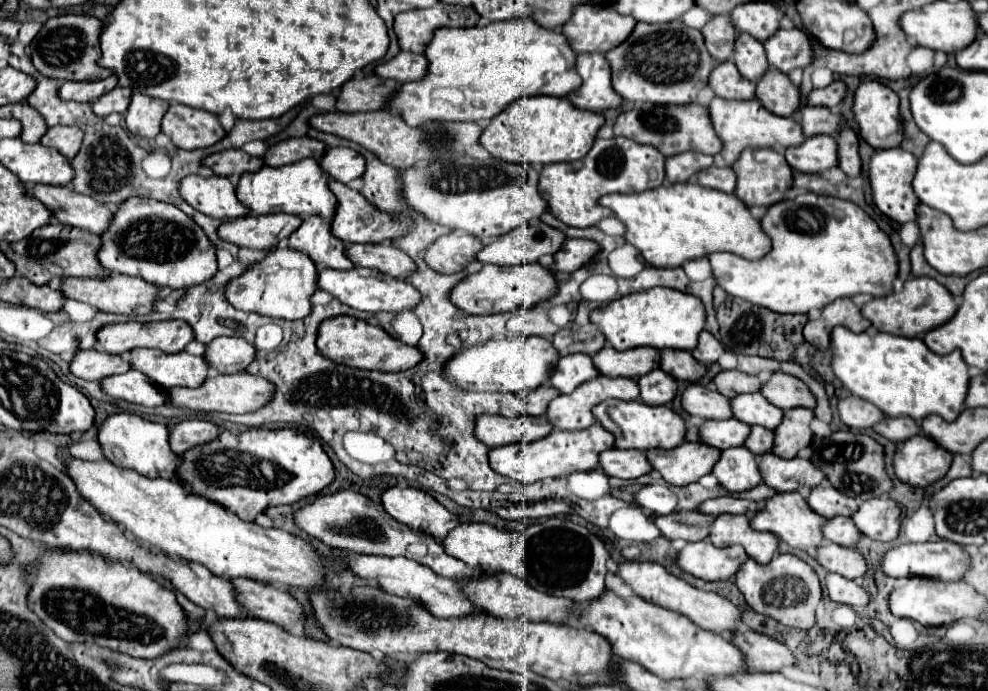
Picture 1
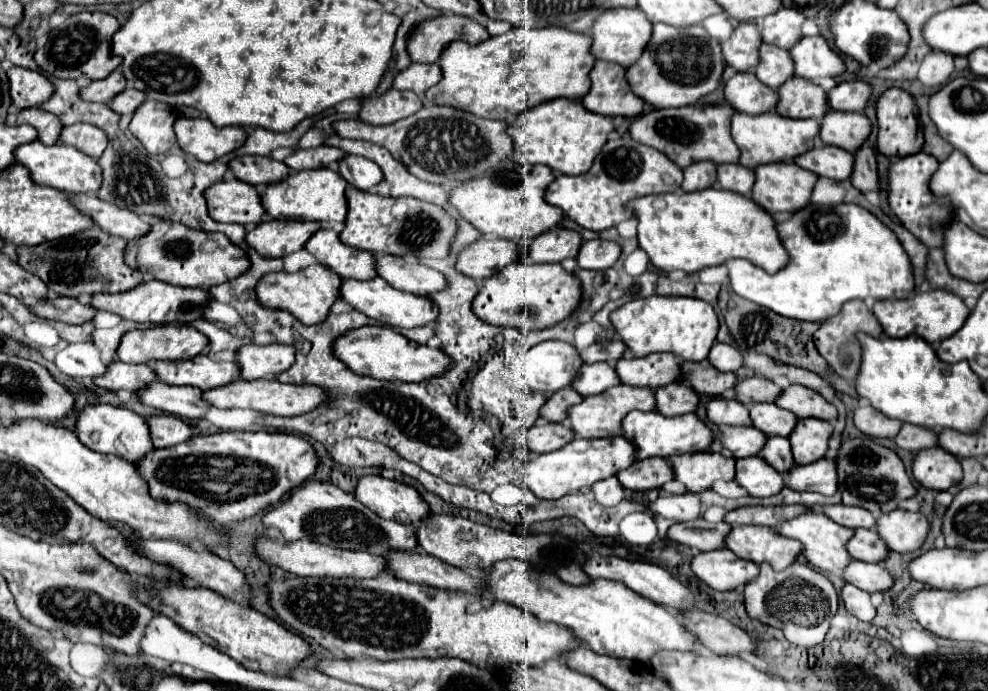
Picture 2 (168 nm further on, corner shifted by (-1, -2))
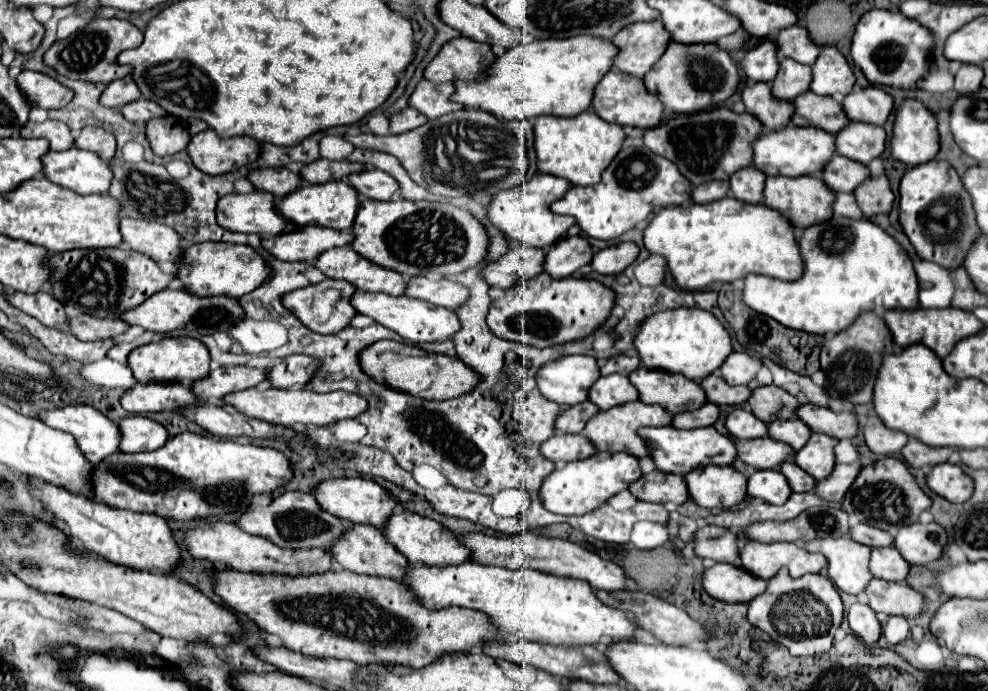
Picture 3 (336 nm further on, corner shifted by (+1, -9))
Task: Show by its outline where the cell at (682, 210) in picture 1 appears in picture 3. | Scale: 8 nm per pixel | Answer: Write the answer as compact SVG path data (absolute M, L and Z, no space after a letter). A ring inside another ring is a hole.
M732 196L714 200L708 204L690 206L668 206L654 214L648 228L644 230L644 246L650 254L666 258L666 266L674 282L682 290L704 290L712 282L732 282L744 278L746 274L764 274L780 280L796 280L802 276L802 256L798 252L796 238L792 234L792 224L780 216L780 212L768 210L764 204L740 202Z

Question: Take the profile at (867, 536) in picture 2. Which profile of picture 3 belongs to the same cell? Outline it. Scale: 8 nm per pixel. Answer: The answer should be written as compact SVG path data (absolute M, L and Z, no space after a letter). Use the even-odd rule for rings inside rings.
M894 546L872 548L870 554L870 572L874 578L882 578L888 582L904 582L910 564L902 560L900 552Z

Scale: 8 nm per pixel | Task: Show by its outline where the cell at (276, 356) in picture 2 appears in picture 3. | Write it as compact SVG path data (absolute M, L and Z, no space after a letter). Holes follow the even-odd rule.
M292 354L286 356L280 364L270 366L266 374L272 388L294 388L294 386L306 386L306 382L312 378L316 368L318 362L312 360L310 356Z

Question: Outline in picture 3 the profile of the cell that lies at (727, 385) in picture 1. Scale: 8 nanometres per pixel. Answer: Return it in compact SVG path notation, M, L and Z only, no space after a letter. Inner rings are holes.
M772 384L754 388L748 398L748 408L758 420L768 424L776 418L792 418L794 410L798 408L798 400L786 390Z

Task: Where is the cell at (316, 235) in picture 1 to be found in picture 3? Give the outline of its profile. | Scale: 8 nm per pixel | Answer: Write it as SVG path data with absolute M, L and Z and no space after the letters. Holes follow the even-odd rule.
M350 246L330 248L322 252L316 258L316 268L320 268L328 278L350 282L356 290L402 296L406 286L406 280L398 272L362 258Z

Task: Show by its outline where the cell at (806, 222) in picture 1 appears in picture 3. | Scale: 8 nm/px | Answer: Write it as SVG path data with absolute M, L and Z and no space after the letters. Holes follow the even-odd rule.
M832 216L822 224L808 226L802 238L798 240L798 248L804 260L804 274L798 280L786 282L760 274L748 274L744 278L744 290L742 290L742 300L752 310L774 318L786 328L824 336L848 328L858 316L858 312L874 310L876 304L882 304L886 310L890 308L910 310L918 306L918 278L912 268L912 260L890 234L886 234L880 226L876 226L866 218L852 220L844 216Z

